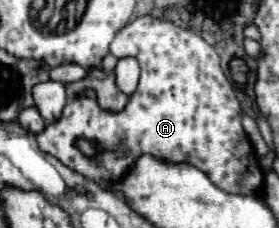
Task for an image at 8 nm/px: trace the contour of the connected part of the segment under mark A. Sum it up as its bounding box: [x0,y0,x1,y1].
[36,17,262,195]

